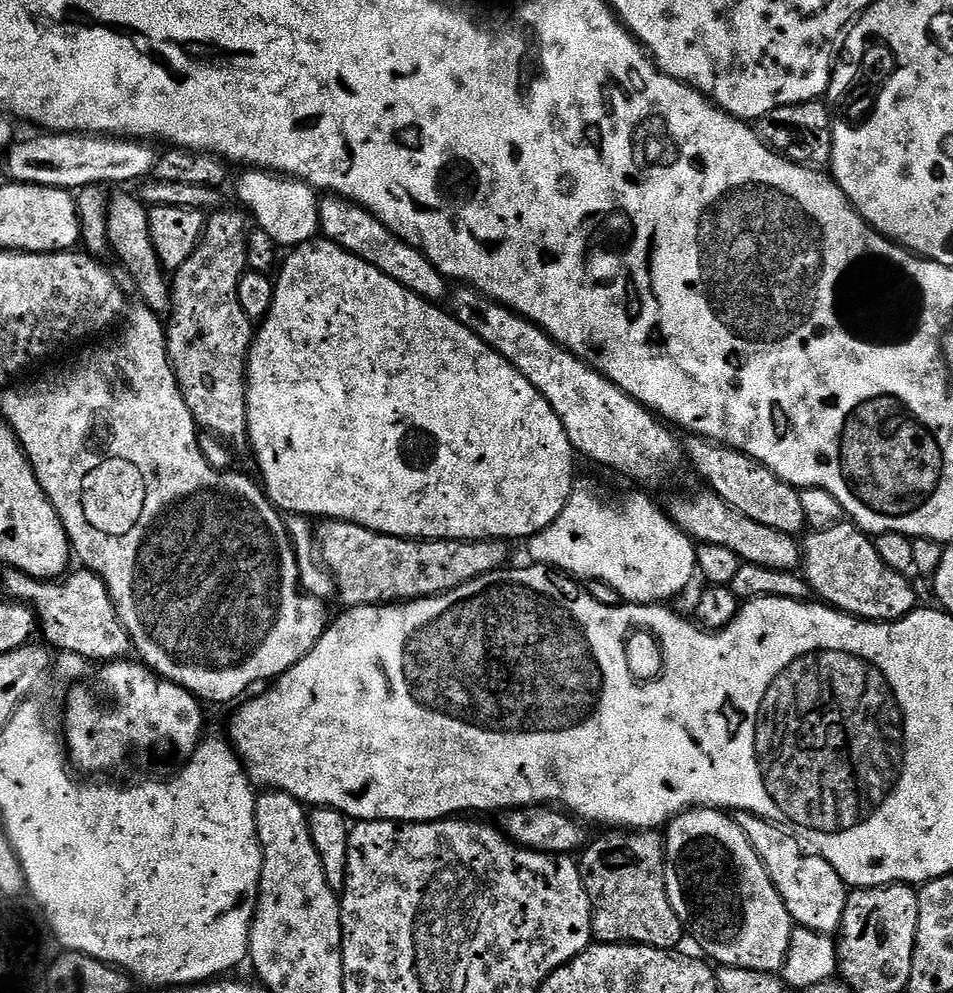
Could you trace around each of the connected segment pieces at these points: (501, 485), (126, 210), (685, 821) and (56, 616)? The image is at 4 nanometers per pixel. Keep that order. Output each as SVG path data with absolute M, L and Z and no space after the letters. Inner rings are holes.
M327 238L308 240L297 248L291 249L285 256L288 257L285 258L284 265L282 265L282 260L278 268L280 277L276 276L274 280L272 305L263 319L259 321L252 337L252 348L248 351L247 388L244 394L246 418L248 419L247 447L252 448L253 454L256 455L256 464L260 467L261 474L264 475L264 480L262 479L264 491L267 492L269 500L280 509L281 513L297 512L300 516L320 516L319 518L324 520L351 520L352 523L363 528L369 528L387 536L401 536L404 540L502 540L505 542L521 540L524 542L538 535L546 526L550 526L556 521L558 514L562 514L566 502L572 497L574 491L572 471L576 468L577 457L574 455L570 438L566 434L558 414L554 414L550 402L546 402L546 398L542 398L542 394L538 394L538 390L534 390L534 386L530 386L528 379L510 361L499 356L485 340L477 338L465 324L461 324L456 319L451 311L443 312L440 306L423 300L406 286L394 282L394 278L386 278L386 274L382 274L382 270L378 270L370 262L358 258L354 253L347 252L345 248L339 248L332 240Z
M116 190L106 203L108 213L108 242L111 251L116 251L118 259L124 263L126 271L132 275L136 288L140 291L139 299L150 311L157 314L164 314L169 311L172 302L172 290L169 277L162 267L150 234L150 208L141 200L139 195L131 196L126 190ZM164 275L166 275L164 277Z
M697 806L685 812L677 813L666 825L664 858L664 885L670 898L670 906L674 906L674 914L678 914L678 918L684 923L685 929L690 933L690 936L693 936L704 947L705 954L703 953L703 955L709 961L716 960L717 965L738 967L742 970L764 971L775 974L781 971L787 951L790 949L791 934L794 927L793 918L786 910L786 906L782 902L770 874L766 874L766 866L762 862L762 858L758 858L754 846L750 846L750 838L746 838L746 834L736 825L735 819L727 811L711 806Z
M9 571L8 592L12 595L9 597L13 601L27 604L36 613L39 631L44 631L43 639L53 649L61 648L61 653L76 658L85 656L88 660L100 660L96 662L115 662L127 657L127 652L130 652L128 631L120 625L116 607L102 578L96 572L79 571L73 571L59 582L35 580L24 572Z

